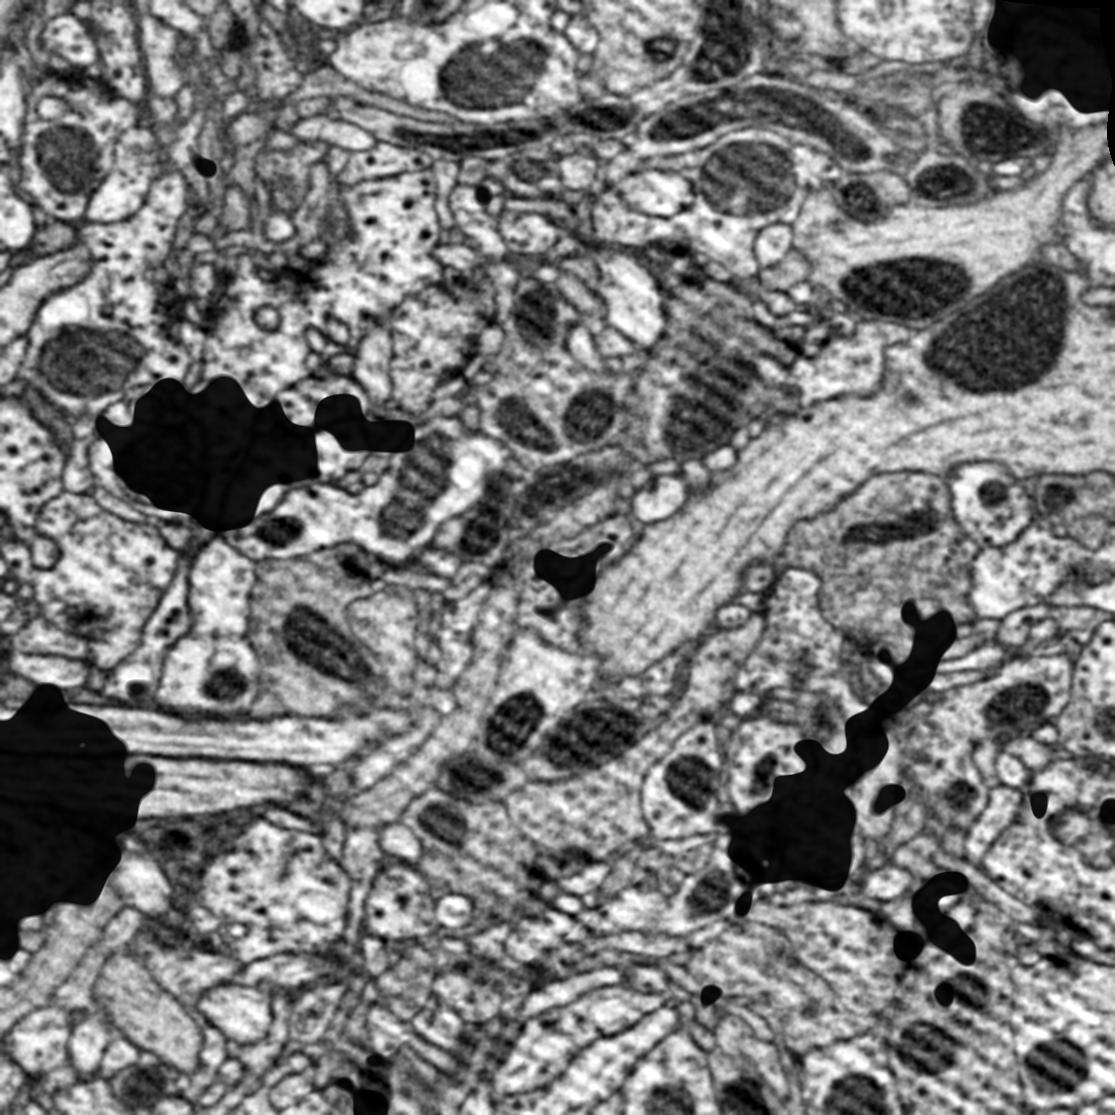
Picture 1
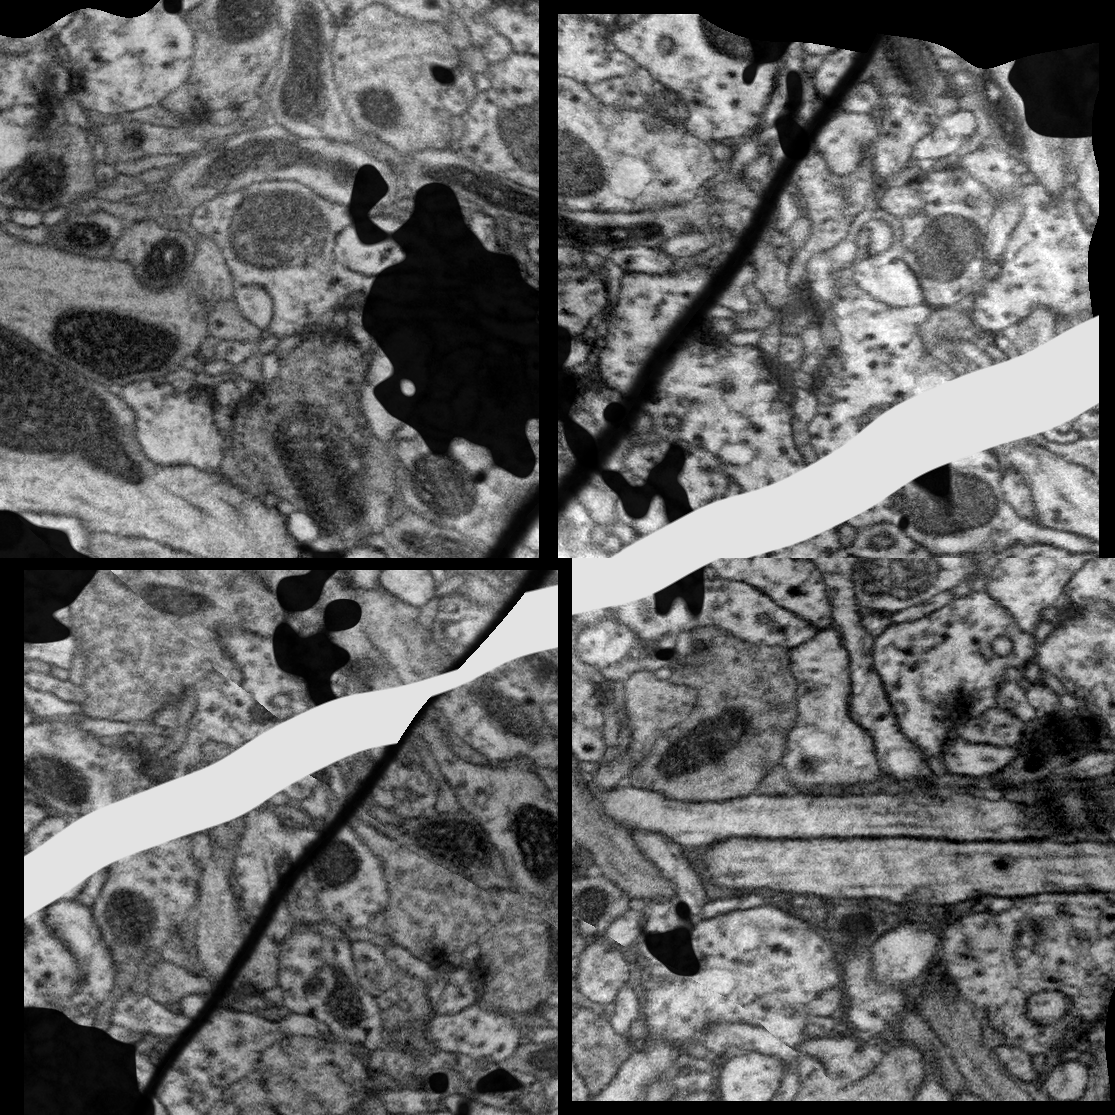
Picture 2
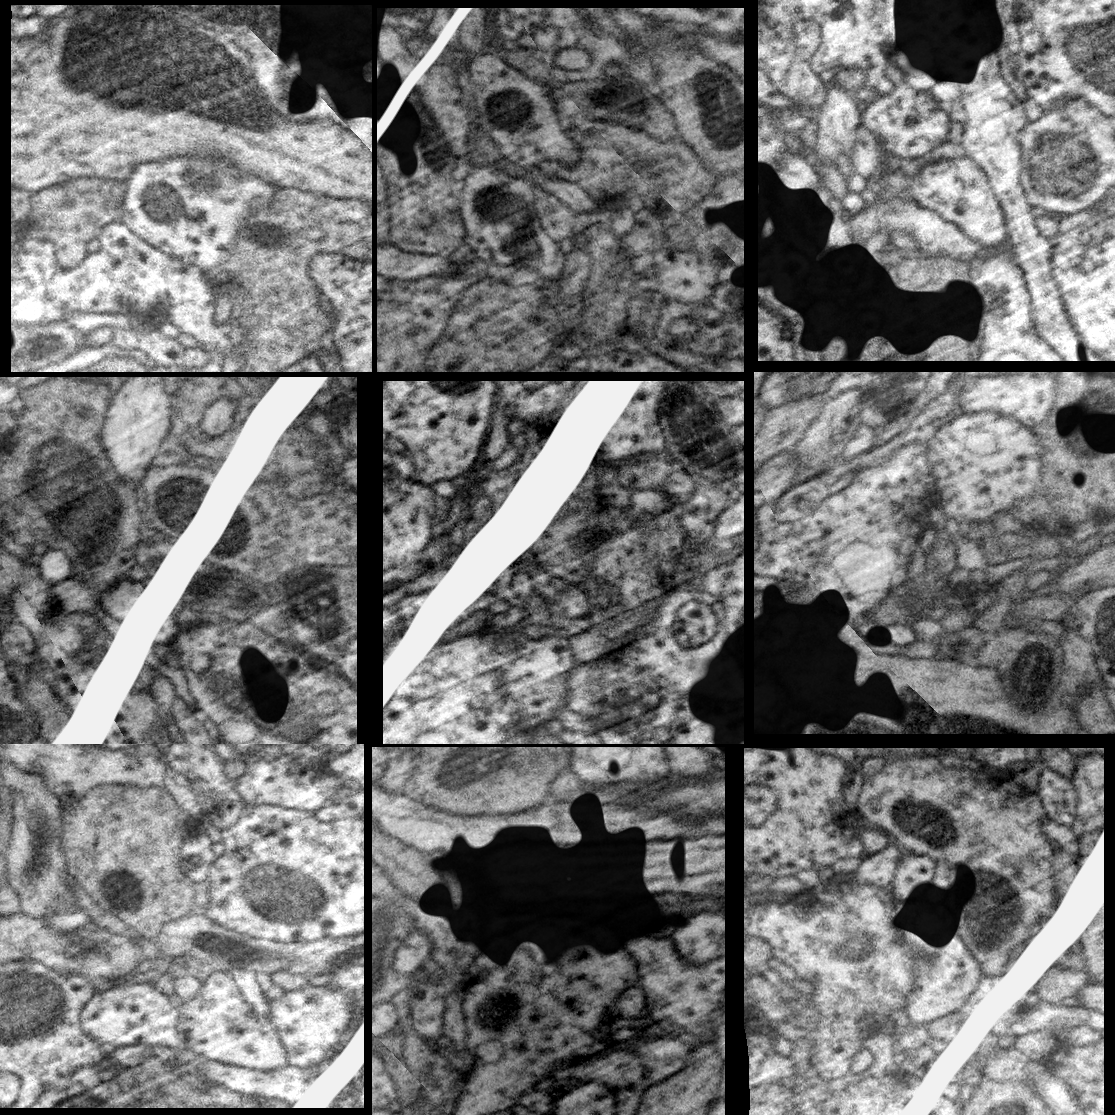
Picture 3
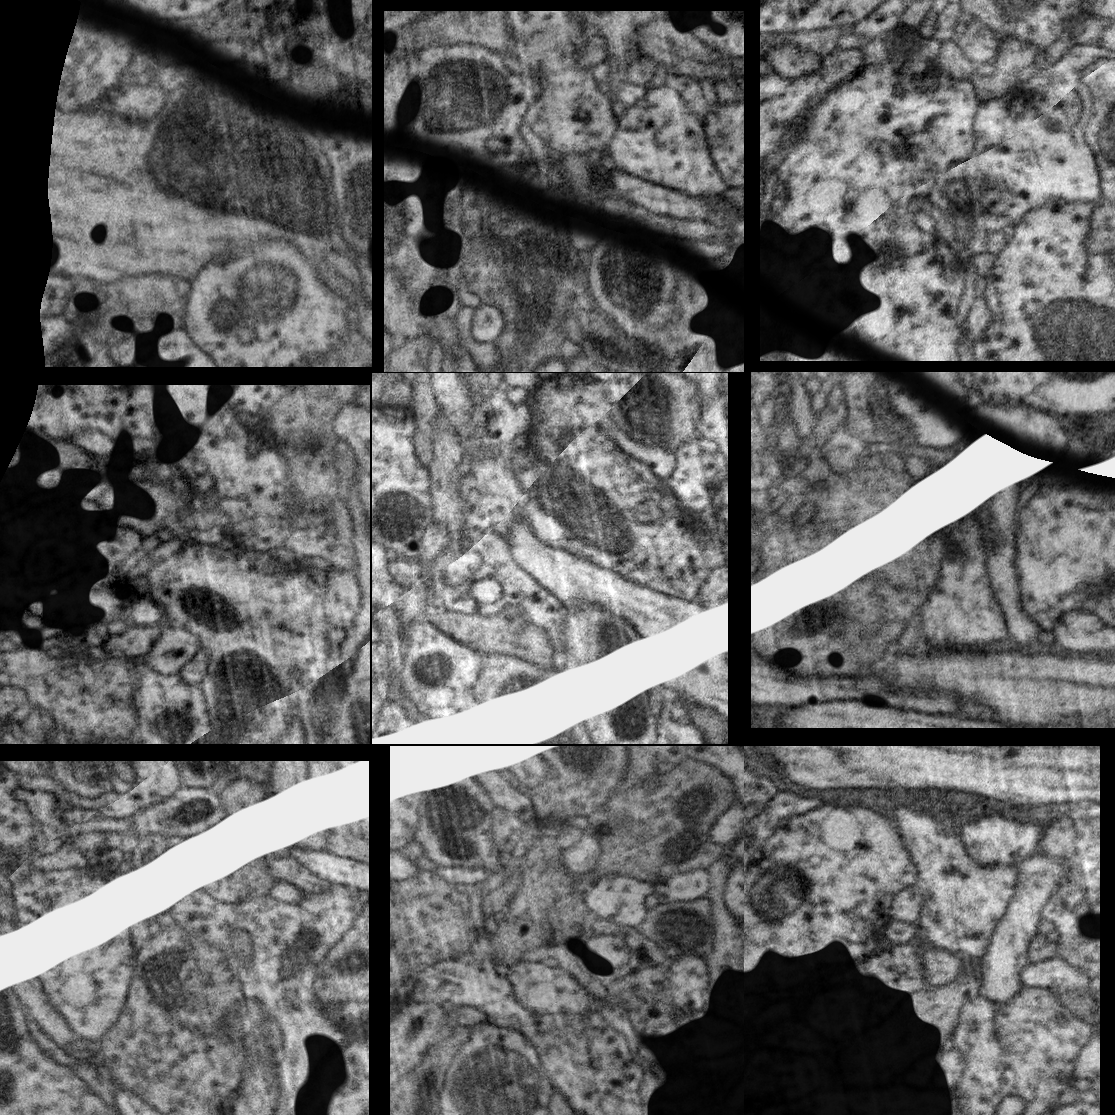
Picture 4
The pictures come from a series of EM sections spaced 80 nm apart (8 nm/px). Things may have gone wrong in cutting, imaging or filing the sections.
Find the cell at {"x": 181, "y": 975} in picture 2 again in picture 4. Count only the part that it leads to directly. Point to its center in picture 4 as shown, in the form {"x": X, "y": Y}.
{"x": 240, "y": 797}

